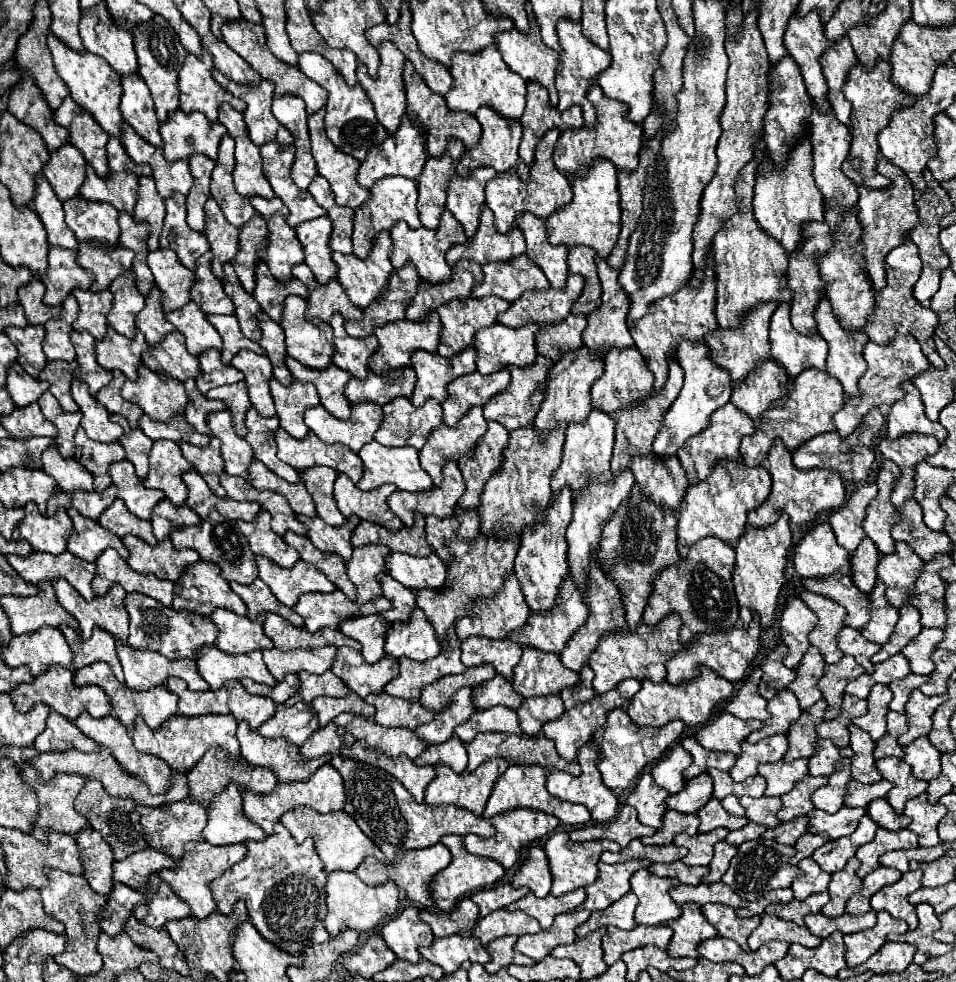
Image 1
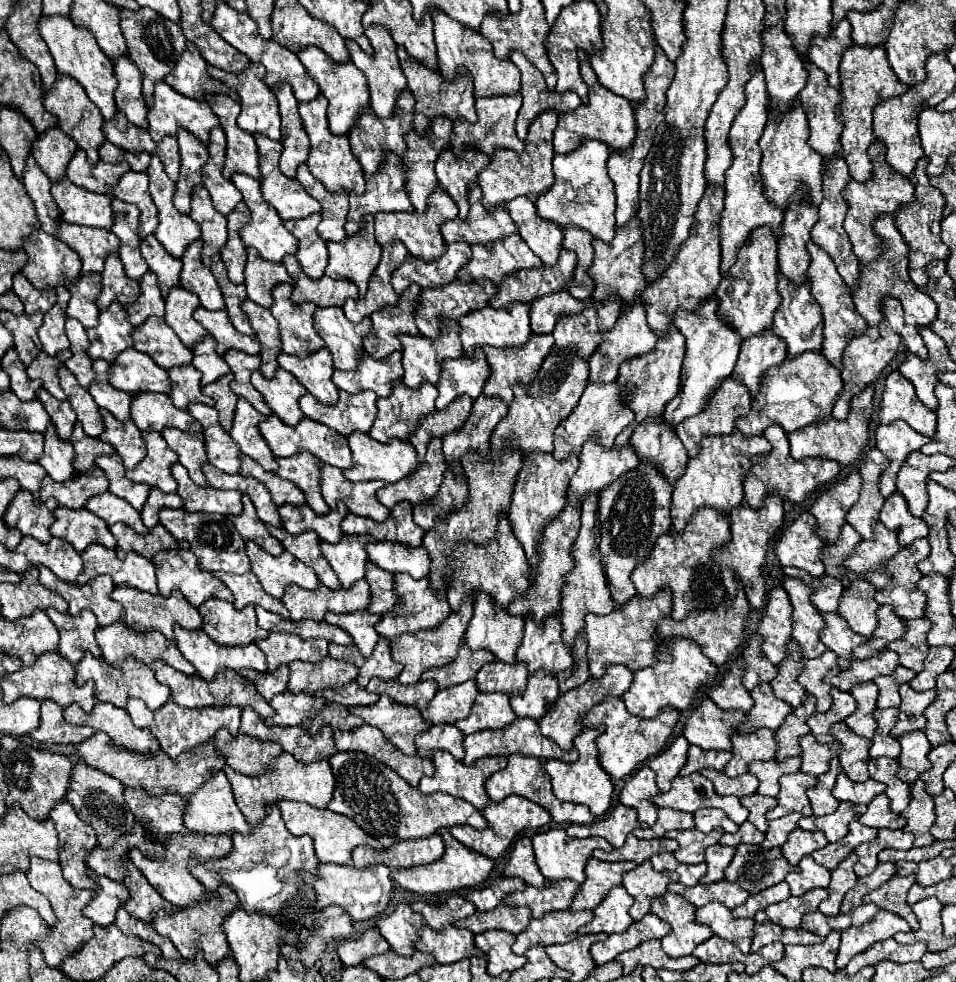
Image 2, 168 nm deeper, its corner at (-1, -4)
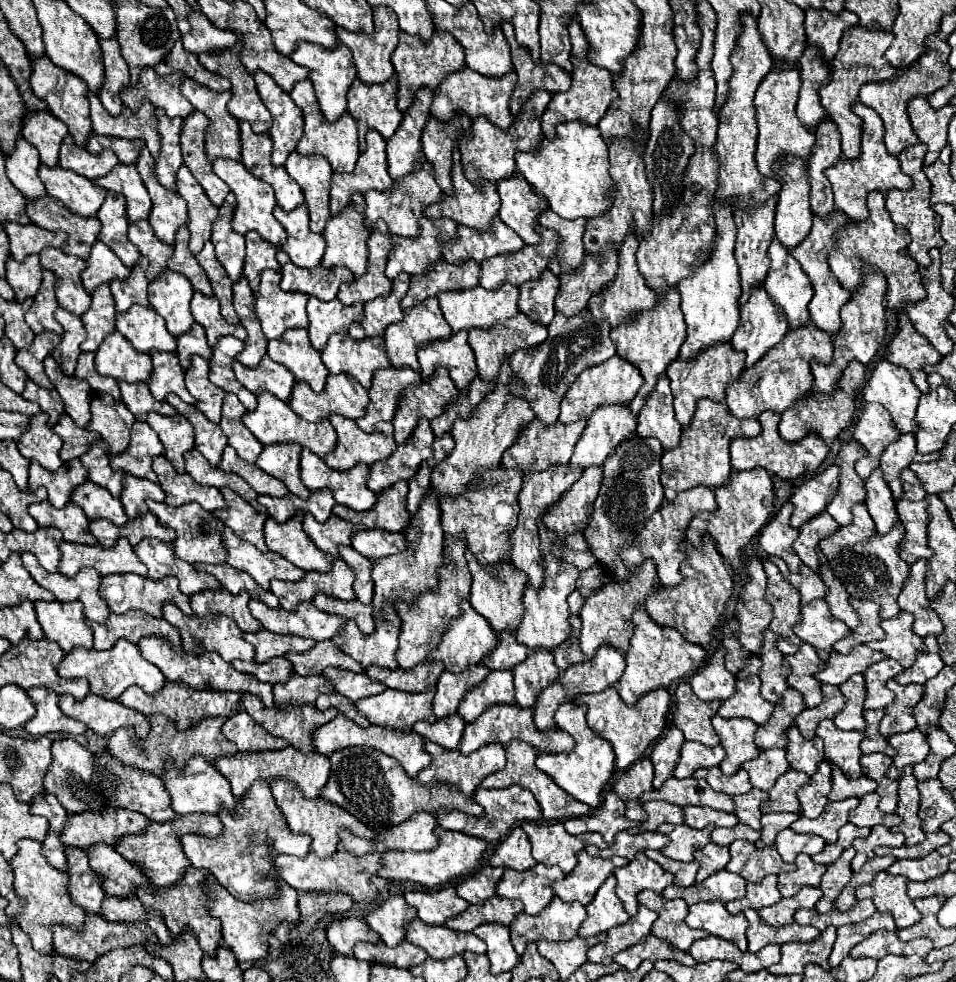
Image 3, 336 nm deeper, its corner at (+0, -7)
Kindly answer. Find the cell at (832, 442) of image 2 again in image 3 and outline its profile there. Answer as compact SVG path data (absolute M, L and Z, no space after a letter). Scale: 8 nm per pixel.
M852 360L844 368L842 378L834 384L832 394L822 394L818 390L812 390L806 398L802 398L802 402L796 402L794 406L790 406L788 410L782 412L780 436L786 442L796 442L800 436L804 436L808 432L816 432L820 438L824 438L828 444L832 444L840 436L840 432L852 424L852 414L856 412L856 402L854 402L856 390L860 386L864 386L864 382L866 382L864 364L860 364L858 360Z

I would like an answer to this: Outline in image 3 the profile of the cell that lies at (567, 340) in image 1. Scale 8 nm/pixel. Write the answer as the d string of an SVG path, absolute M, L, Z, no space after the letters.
M542 270L538 280L524 282L518 288L520 290L518 308L530 314L530 318L534 318L536 322L550 324L556 314L554 298L558 294L558 286L560 286L558 276L554 276L550 270Z

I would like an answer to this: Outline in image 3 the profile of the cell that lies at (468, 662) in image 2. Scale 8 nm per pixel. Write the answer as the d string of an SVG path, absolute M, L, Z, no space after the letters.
M464 600L460 604L460 610L462 610L462 614L458 618L454 618L448 624L448 628L444 630L438 648L428 654L430 660L442 660L444 668L450 672L462 672L468 666L472 666L474 662L480 662L496 646L496 640L498 640L490 622L482 614L478 614L468 600Z

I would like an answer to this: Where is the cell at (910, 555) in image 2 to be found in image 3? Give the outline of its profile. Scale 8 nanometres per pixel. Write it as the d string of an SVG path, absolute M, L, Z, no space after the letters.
M894 524L892 530L888 534L874 534L858 544L854 544L850 550L844 550L842 554L838 554L838 558L830 560L830 568L834 570L836 578L846 586L846 592L852 598L858 600L872 600L880 606L880 618L894 618L898 616L900 608L896 604L896 598L900 594L902 582L906 580L908 574L908 564L898 556L898 544L904 538L904 530L902 524Z

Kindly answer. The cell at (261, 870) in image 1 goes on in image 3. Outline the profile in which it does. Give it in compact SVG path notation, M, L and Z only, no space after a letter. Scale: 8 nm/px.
M256 780L250 790L236 800L236 810L222 810L218 818L222 822L220 836L208 838L200 834L184 834L180 836L180 842L194 868L210 870L218 882L242 902L276 896L276 882L272 880L272 862L276 854L294 854L302 858L310 850L312 838L308 834L296 834L288 830L288 822L278 810L266 780Z

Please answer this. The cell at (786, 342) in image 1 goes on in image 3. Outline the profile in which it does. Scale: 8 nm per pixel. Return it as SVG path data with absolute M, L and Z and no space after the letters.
M772 240L770 248L768 248L768 256L770 256L770 268L764 280L764 288L766 292L774 298L774 302L786 312L788 324L790 326L810 326L810 314L808 314L808 302L812 300L812 284L808 274L804 274L804 270L798 266L798 262L792 258L790 250L786 246L782 246L780 240Z

